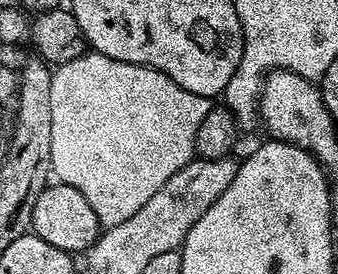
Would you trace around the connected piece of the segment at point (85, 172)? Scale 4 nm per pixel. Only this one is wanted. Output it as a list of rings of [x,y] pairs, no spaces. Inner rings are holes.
[[[97,53],[59,63],[52,71],[51,172],[57,182],[72,185],[84,193],[103,228],[120,225],[120,221],[128,221],[132,213],[138,212],[172,173],[180,173],[195,158],[196,129],[208,117],[211,106],[211,100],[180,89],[172,77],[144,65],[116,61]]]

